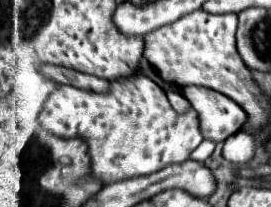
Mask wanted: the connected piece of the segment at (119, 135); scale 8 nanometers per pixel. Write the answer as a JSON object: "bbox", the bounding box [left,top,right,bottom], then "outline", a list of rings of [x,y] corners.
{"bbox":[40,74,204,184],"outline":[[[134,74],[128,78],[118,78],[110,82],[108,92],[90,92],[80,90],[74,86],[58,84],[58,88],[46,98],[42,112],[40,112],[40,124],[50,134],[58,138],[82,138],[88,144],[90,154],[90,176],[100,180],[102,184],[112,184],[118,180],[128,180],[144,174],[158,172],[166,168],[166,164],[184,162],[190,158],[192,150],[204,140],[200,128],[198,128],[198,114],[194,108],[190,108],[186,114],[174,112],[170,106],[166,92],[156,84],[150,82],[150,78],[142,74]]]}

